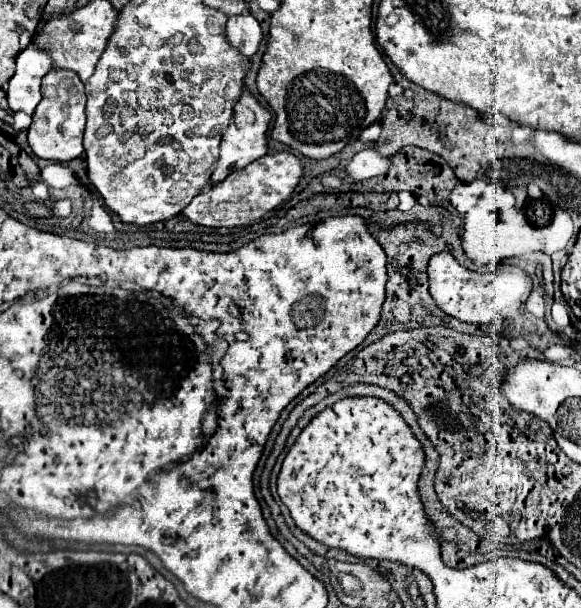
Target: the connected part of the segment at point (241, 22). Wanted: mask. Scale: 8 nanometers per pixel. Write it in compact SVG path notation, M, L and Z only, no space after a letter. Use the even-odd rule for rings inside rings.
M244 13L236 17L228 17L226 37L234 47L240 49L244 57L252 57L262 41L262 29L260 23L250 13Z

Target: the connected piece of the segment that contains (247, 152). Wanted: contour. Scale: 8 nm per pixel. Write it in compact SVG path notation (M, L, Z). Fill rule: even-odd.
M244 89L242 97L238 99L236 103L236 111L232 115L232 121L228 125L228 129L224 131L222 135L222 143L220 143L220 159L218 159L218 165L212 173L212 183L218 183L222 181L226 175L230 175L232 171L236 169L242 169L246 167L248 163L260 159L262 155L268 153L268 141L266 141L266 131L268 131L268 125L270 125L270 119L272 115L256 101L254 95L248 93L248 89Z

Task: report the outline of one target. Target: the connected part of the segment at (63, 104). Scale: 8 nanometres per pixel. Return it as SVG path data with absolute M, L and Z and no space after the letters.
M52 69L42 79L42 101L38 103L32 125L28 129L28 145L40 159L54 161L70 161L84 153L82 149L82 133L84 133L84 83L74 71L68 69Z

